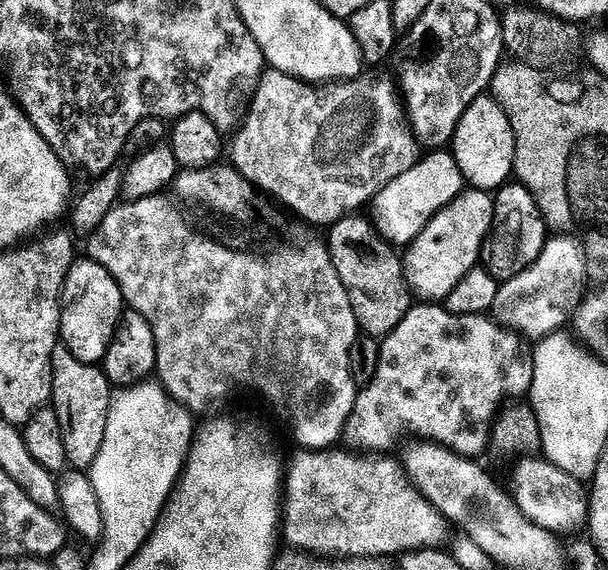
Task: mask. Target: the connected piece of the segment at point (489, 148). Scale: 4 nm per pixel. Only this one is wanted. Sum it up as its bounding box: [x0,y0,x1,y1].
[450,97,514,192]

